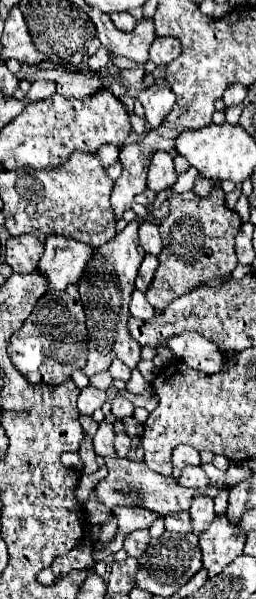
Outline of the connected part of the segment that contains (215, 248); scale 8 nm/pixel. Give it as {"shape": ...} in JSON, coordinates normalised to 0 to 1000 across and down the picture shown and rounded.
{"shape":[[[836,312],[805,332],[727,322],[664,322],[664,359],[633,366],[633,422],[609,462],[570,489],[578,506],[617,516],[648,516],[680,499],[742,489],[789,472],[891,462],[930,442],[914,419],[914,396],[938,386],[938,362],[875,342],[875,319]]]}

